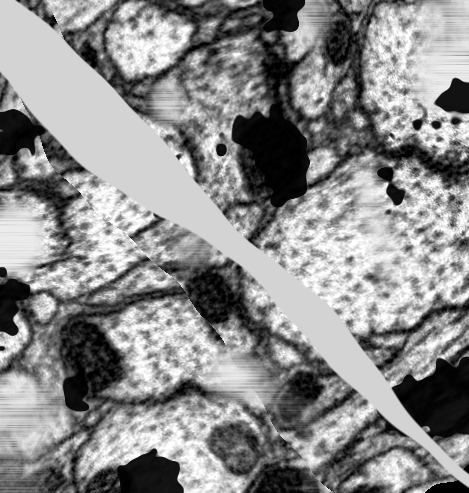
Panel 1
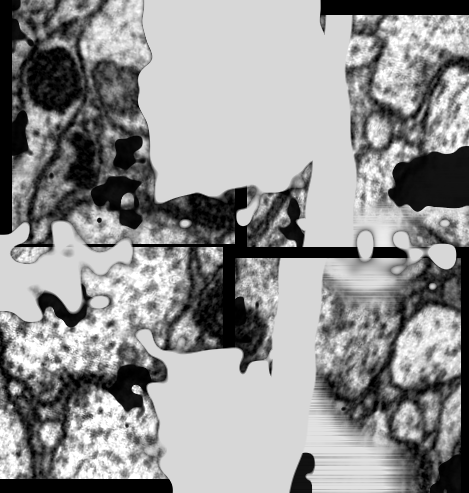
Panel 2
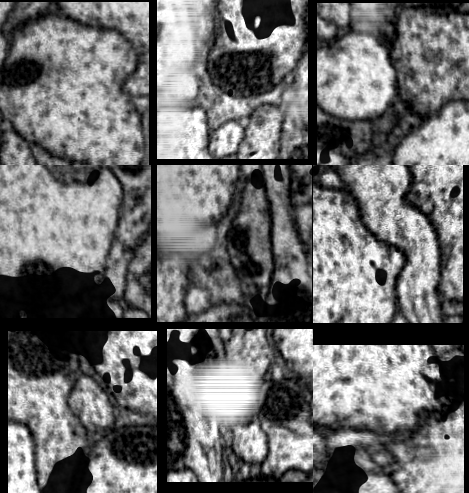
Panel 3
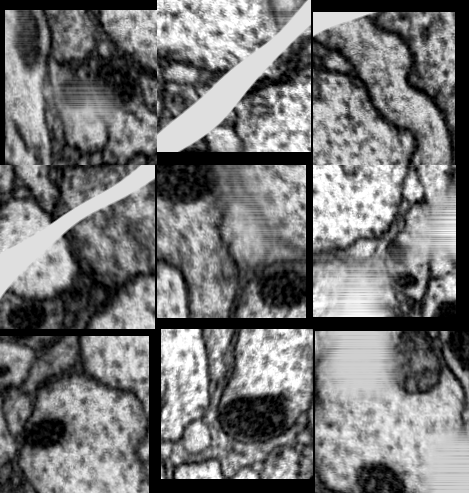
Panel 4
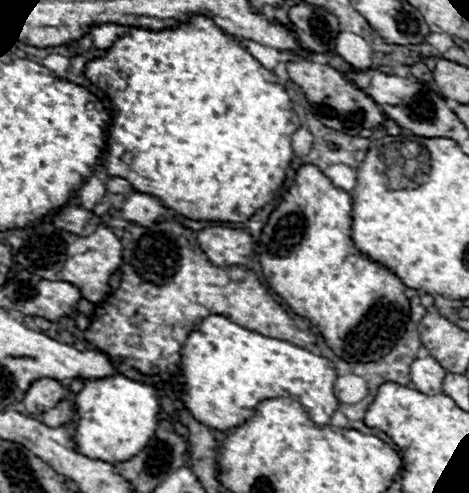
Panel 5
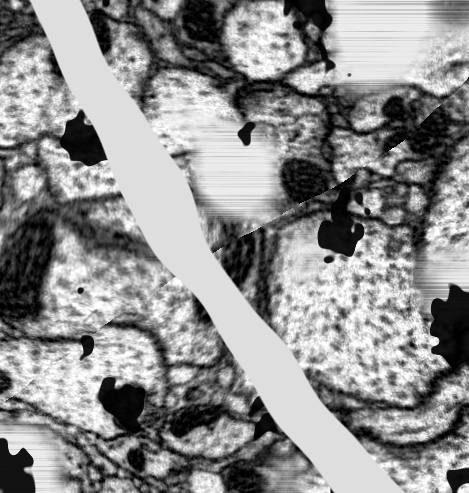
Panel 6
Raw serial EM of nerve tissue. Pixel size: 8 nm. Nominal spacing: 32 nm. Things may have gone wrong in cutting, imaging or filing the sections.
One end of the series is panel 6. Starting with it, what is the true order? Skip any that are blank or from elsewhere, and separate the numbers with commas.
6, 5, 4, 3, 2, 1

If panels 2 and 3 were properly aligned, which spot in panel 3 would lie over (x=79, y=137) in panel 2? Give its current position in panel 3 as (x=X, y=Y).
(x=257, y=271)

